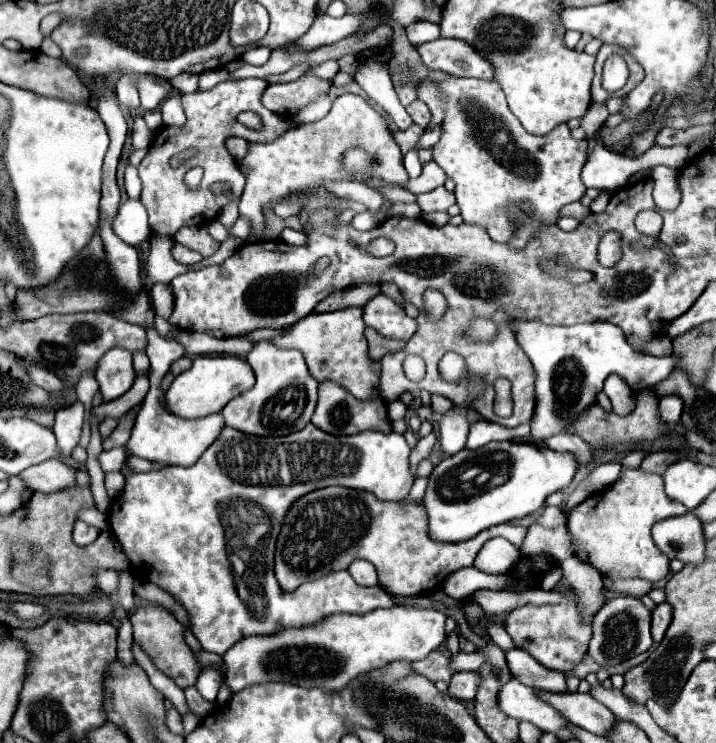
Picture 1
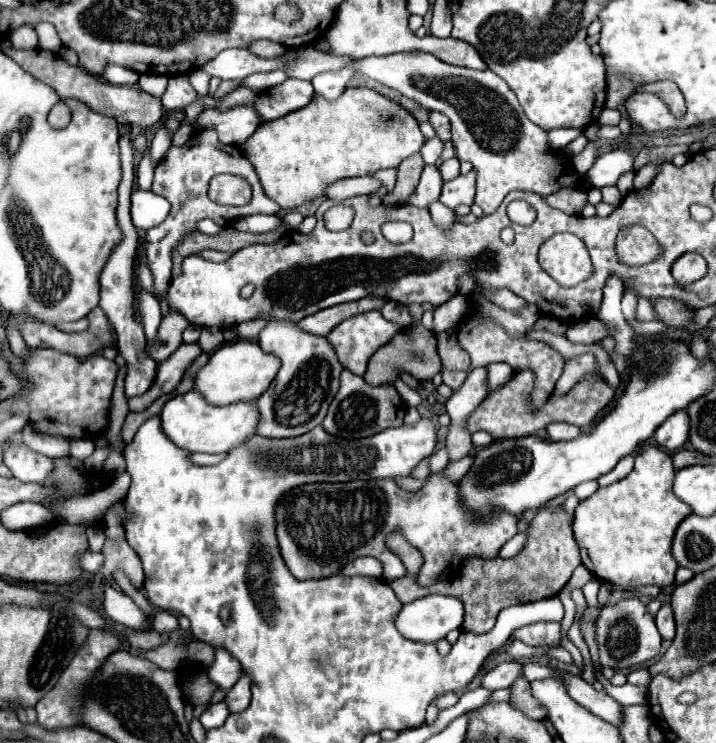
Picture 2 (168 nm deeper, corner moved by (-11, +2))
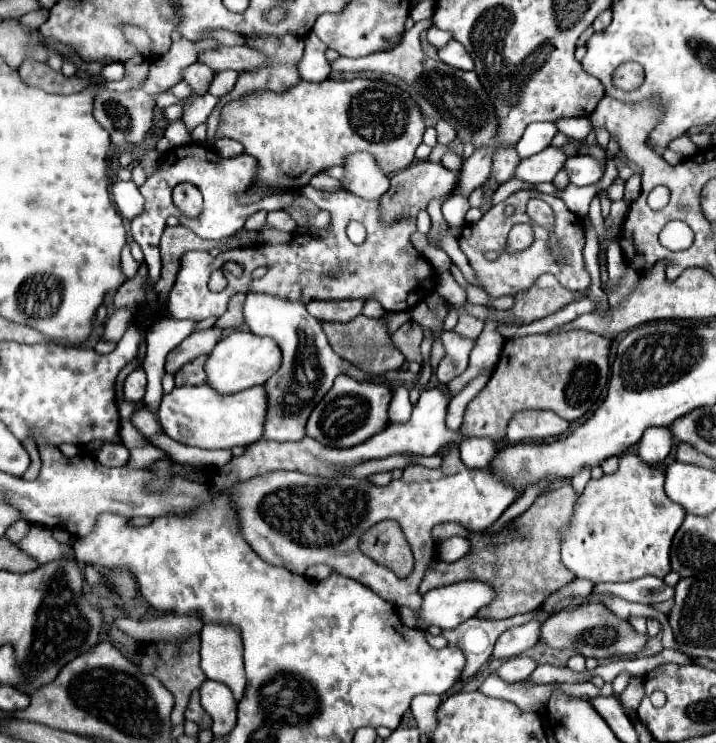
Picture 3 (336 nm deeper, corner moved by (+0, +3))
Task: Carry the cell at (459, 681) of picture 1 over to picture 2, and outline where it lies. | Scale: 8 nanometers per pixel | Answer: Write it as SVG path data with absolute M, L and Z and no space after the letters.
M502 662L502 664L494 666L494 668L482 678L482 686L484 686L486 690L508 688L520 674L522 674L522 664L520 664L520 662Z

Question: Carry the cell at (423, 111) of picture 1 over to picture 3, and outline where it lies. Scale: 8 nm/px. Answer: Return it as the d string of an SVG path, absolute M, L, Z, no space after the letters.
M443 119L435 125L435 129L437 129L439 143L443 143L443 145L449 145L451 141L455 141L455 139L457 139L457 131L453 129L453 125L449 125L449 123L447 123L447 121L443 121Z

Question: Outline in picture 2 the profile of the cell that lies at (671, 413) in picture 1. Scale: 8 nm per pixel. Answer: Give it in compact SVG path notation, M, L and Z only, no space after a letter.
M678 410L676 414L668 416L668 420L664 420L656 434L654 440L660 448L672 452L684 446L684 442L688 440L688 412L686 410Z

